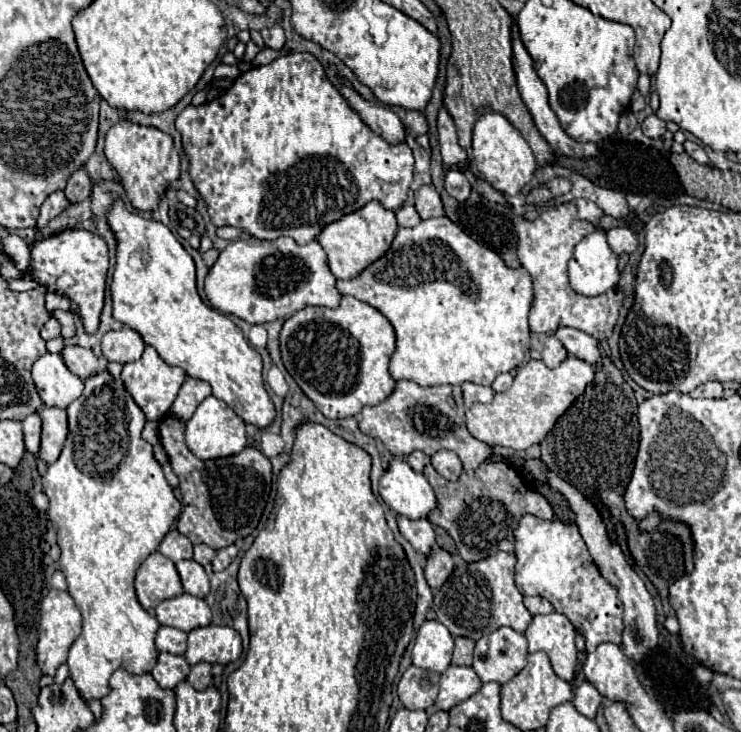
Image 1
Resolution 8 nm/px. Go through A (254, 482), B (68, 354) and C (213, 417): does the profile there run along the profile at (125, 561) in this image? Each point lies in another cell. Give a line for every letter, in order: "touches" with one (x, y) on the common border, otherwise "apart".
A: touches (178, 515)
B: touches (94, 373)
C: apart

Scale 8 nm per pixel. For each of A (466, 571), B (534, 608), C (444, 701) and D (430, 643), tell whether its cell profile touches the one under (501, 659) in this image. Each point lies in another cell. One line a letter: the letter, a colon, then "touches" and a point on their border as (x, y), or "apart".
A: touches (498, 628)
B: apart
C: touches (476, 674)
D: apart

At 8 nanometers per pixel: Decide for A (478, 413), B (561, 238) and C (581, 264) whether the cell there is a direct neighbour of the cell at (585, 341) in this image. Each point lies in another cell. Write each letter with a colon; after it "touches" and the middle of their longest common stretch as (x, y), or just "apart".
A: touches (583, 360)
B: touches (579, 330)
C: apart

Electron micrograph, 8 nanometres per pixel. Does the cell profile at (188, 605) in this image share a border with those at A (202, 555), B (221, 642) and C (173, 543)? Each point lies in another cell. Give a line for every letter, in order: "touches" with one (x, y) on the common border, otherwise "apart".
A: apart
B: touches (199, 626)
C: apart

